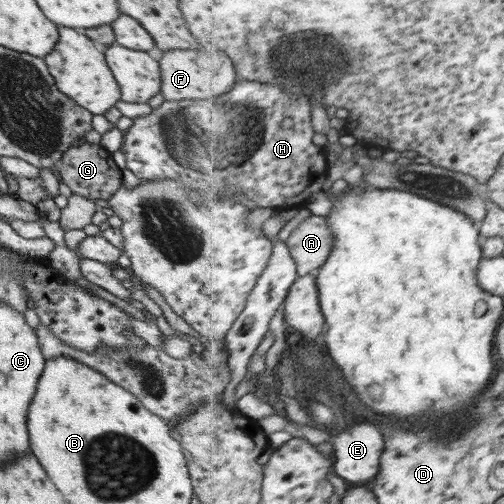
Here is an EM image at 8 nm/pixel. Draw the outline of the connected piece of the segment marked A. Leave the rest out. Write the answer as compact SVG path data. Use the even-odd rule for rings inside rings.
M313 215L299 222L287 240L299 276L307 276L327 262L334 250L335 235L326 216Z

